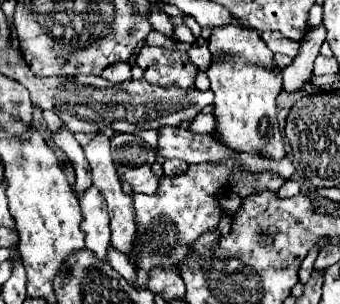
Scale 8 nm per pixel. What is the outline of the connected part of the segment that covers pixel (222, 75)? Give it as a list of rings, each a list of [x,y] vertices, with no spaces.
[[[232,17],[232,23],[212,27],[210,31],[208,49],[212,53],[212,65],[206,73],[210,89],[216,95],[214,115],[218,119],[216,133],[220,141],[236,151],[262,153],[272,159],[282,159],[284,139],[276,119],[276,97],[282,89],[282,75],[272,71],[274,53],[256,29],[244,27],[236,17]]]

